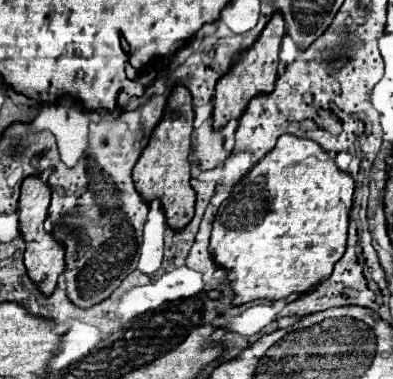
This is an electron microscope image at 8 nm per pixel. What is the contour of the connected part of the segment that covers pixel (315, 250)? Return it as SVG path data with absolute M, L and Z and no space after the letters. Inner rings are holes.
M281 136L275 148L247 172L219 206L213 222L209 252L215 262L227 270L233 288L233 306L253 300L285 300L291 294L307 294L331 276L333 266L347 248L347 224L353 204L353 180L347 172L337 170L329 152L323 152L313 140Z

